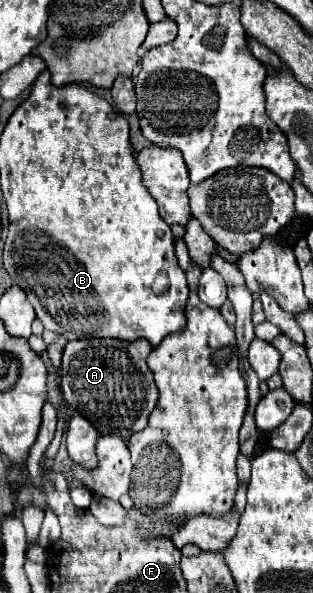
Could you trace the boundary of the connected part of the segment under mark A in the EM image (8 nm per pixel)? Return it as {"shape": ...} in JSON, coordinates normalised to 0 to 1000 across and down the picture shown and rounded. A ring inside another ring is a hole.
{"shape":[[[364,570],[236,573],[198,594],[198,661],[230,691],[275,702],[313,732],[364,732],[409,742],[447,728],[498,685],[505,658],[466,614],[486,580],[460,570],[435,577]]]}

